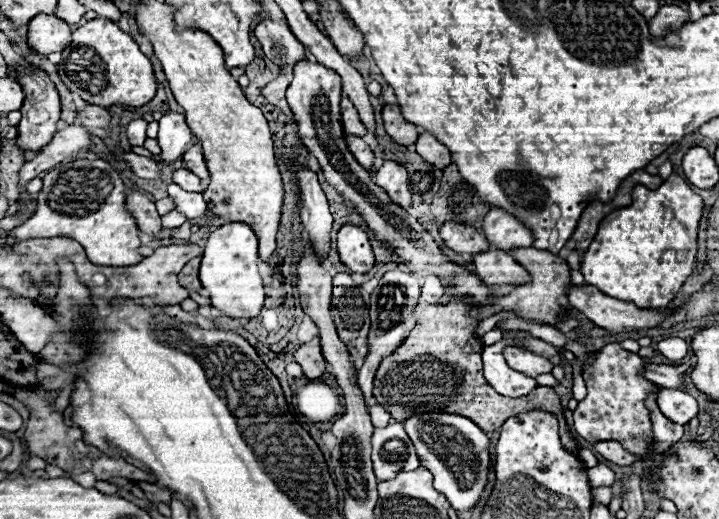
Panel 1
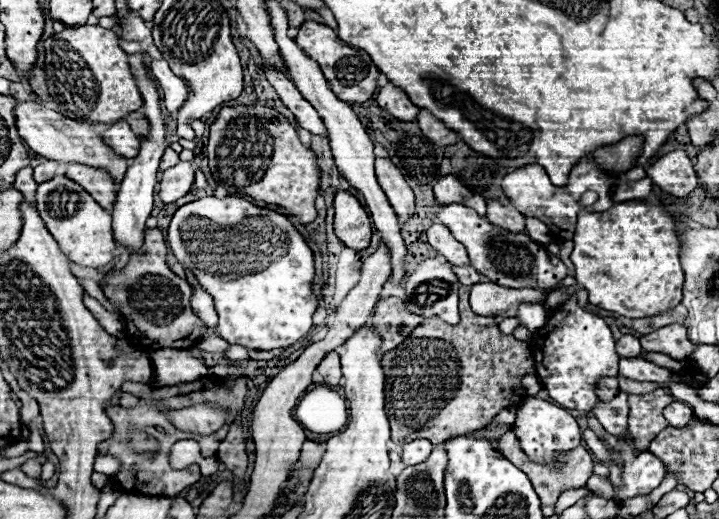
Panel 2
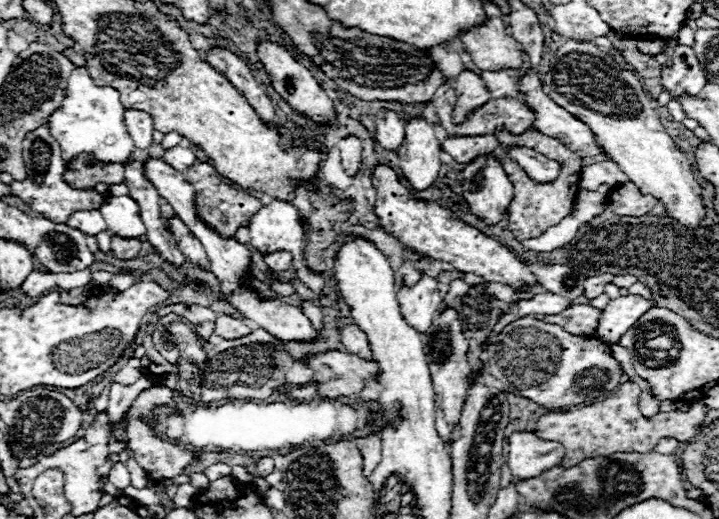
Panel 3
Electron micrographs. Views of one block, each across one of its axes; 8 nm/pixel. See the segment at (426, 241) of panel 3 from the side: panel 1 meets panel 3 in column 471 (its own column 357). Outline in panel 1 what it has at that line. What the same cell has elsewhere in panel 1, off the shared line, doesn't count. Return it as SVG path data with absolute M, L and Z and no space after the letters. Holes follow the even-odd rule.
M344 224L338 230L338 252L344 266L352 272L364 274L374 266L374 252L368 234L354 224Z

